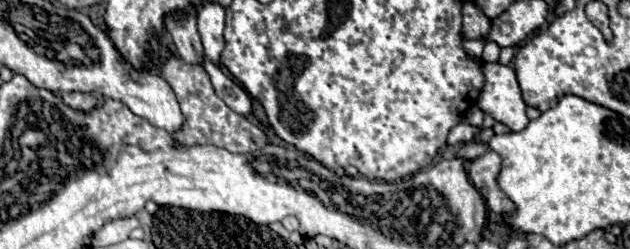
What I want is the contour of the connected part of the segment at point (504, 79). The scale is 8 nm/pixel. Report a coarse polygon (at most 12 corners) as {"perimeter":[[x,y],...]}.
{"perimeter":[[484,63],[476,105],[512,131],[530,119],[514,69]]}

